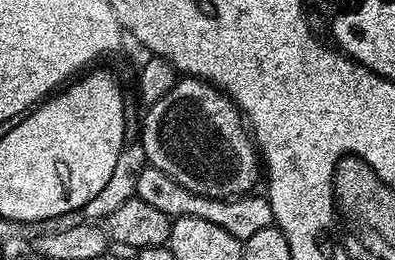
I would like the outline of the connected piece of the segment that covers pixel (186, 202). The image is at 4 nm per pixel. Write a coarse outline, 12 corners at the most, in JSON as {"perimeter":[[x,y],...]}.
{"perimeter":[[145,165],[136,196],[171,220],[196,216],[245,240],[274,225],[258,192],[206,198]]}

